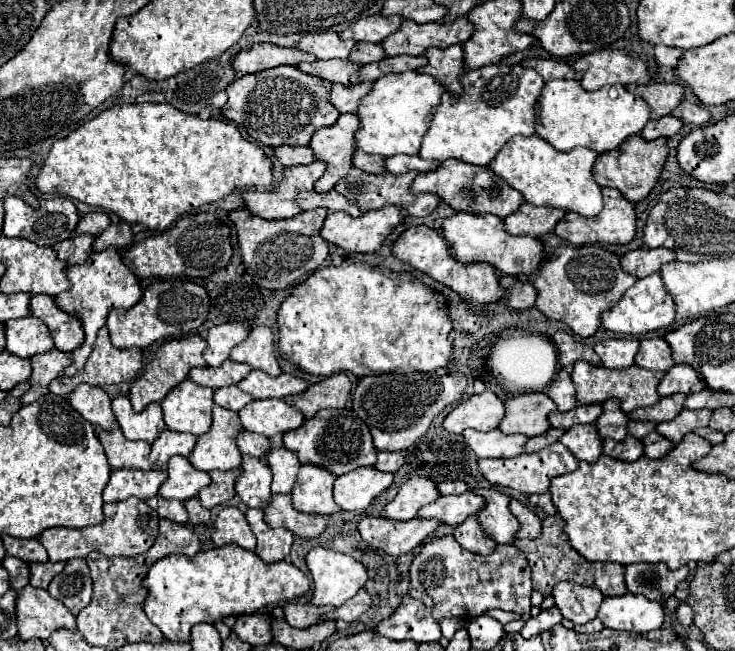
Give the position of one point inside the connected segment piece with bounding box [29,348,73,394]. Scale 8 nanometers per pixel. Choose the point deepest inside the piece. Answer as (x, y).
(46, 367)

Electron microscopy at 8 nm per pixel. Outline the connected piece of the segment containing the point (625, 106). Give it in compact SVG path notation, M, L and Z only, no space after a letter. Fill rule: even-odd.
M551 80L545 84L539 98L537 134L561 152L585 146L603 154L621 146L629 136L641 134L649 114L649 104L643 102L643 98L633 96L621 84L603 86L597 92L587 92L577 80Z

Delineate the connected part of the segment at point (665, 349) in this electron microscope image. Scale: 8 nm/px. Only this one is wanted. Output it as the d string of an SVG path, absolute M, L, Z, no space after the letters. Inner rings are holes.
M643 338L639 354L635 356L635 364L647 370L661 370L667 372L669 368L675 366L673 356L671 356L671 346L667 344L665 338Z

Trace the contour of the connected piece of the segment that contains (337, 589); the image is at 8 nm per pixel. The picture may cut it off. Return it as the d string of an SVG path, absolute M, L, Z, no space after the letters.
M313 548L305 560L307 560L307 568L311 572L311 578L315 582L315 590L313 590L313 598L311 598L311 604L315 604L315 606L327 606L327 604L341 606L349 598L353 598L357 594L357 590L363 588L365 582L369 580L367 568L361 562L357 562L355 558L351 558L349 554L339 554L339 552L327 550L327 548Z

